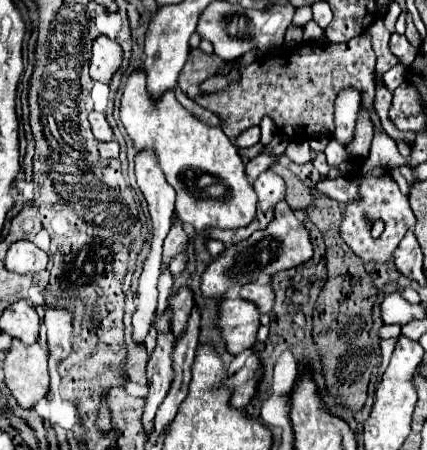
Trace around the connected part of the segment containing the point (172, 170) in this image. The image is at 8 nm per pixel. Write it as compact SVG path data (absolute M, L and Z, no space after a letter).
M134 72L126 80L122 104L120 104L120 118L128 132L128 136L134 140L136 150L152 148L156 150L160 168L168 180L168 184L176 190L176 214L182 222L190 224L196 232L204 232L208 228L242 228L252 222L256 216L256 194L248 180L246 166L236 152L236 146L230 142L230 138L222 132L222 128L206 126L196 116L192 116L174 96L174 92L166 92L160 102L152 102L146 92L146 76L144 72Z

